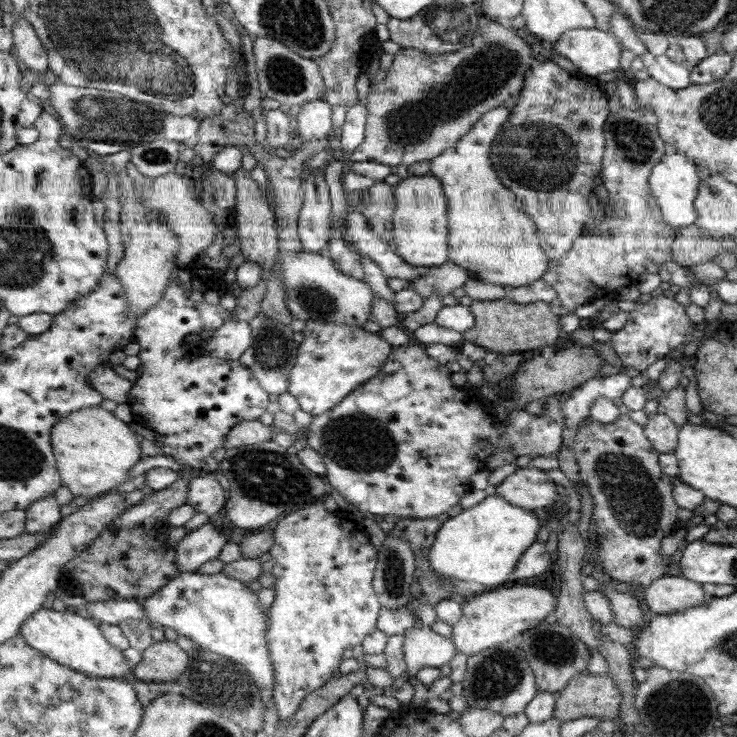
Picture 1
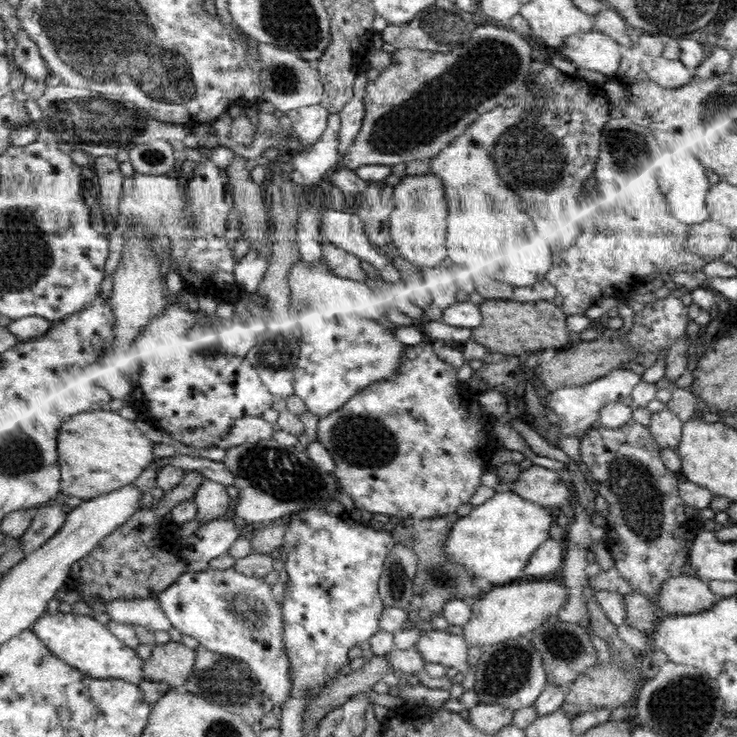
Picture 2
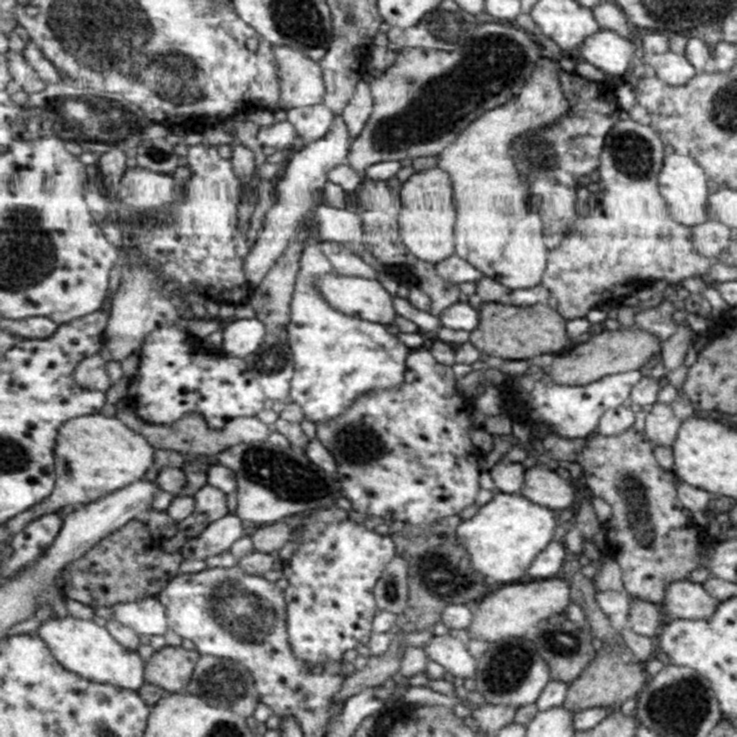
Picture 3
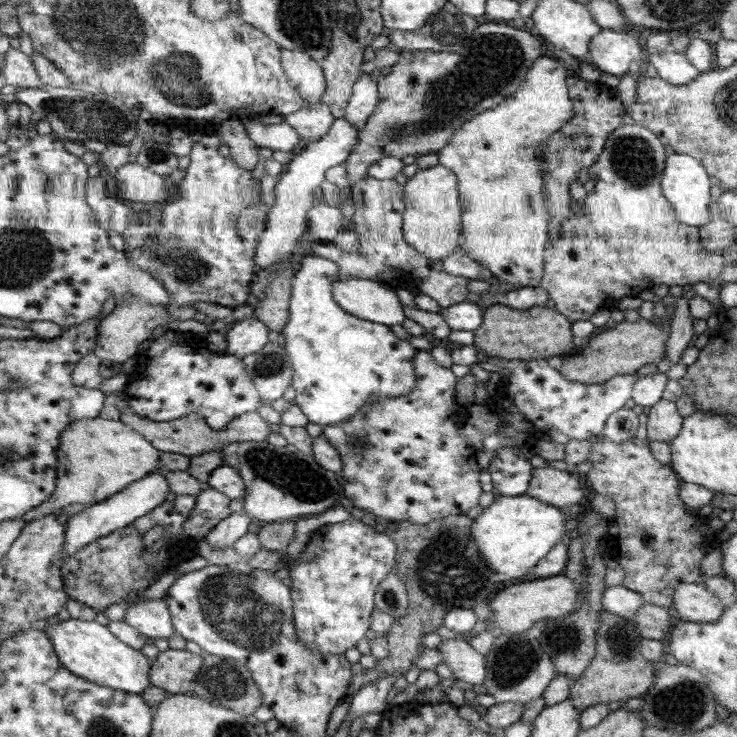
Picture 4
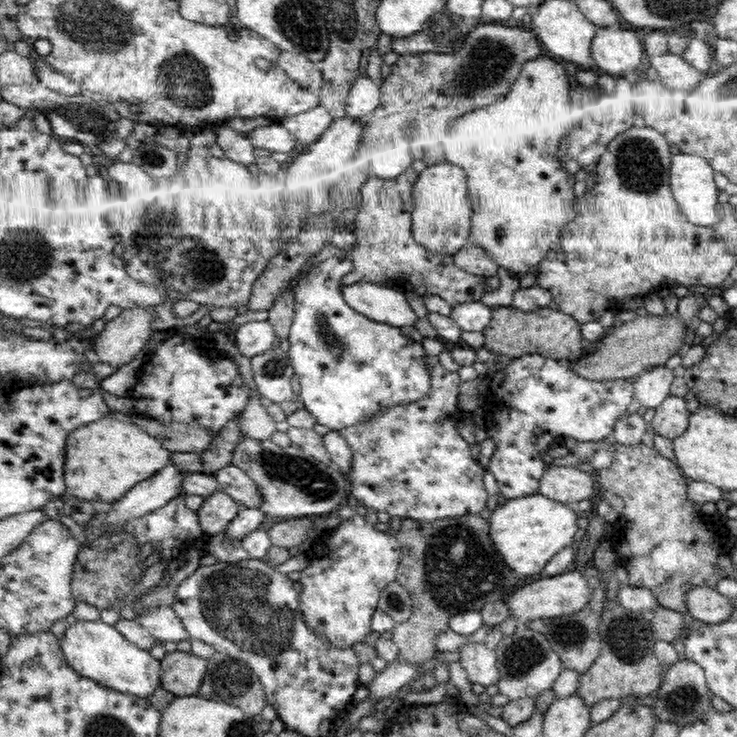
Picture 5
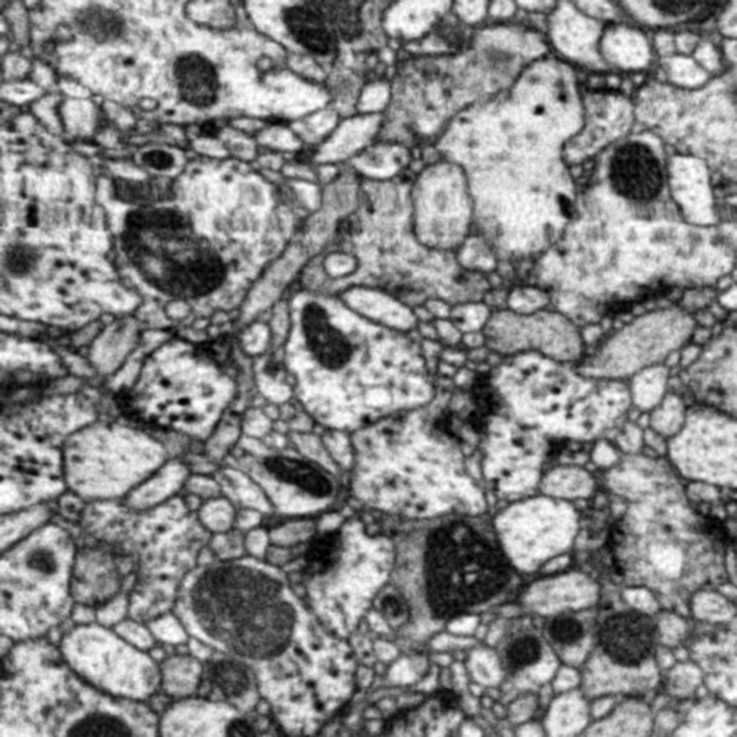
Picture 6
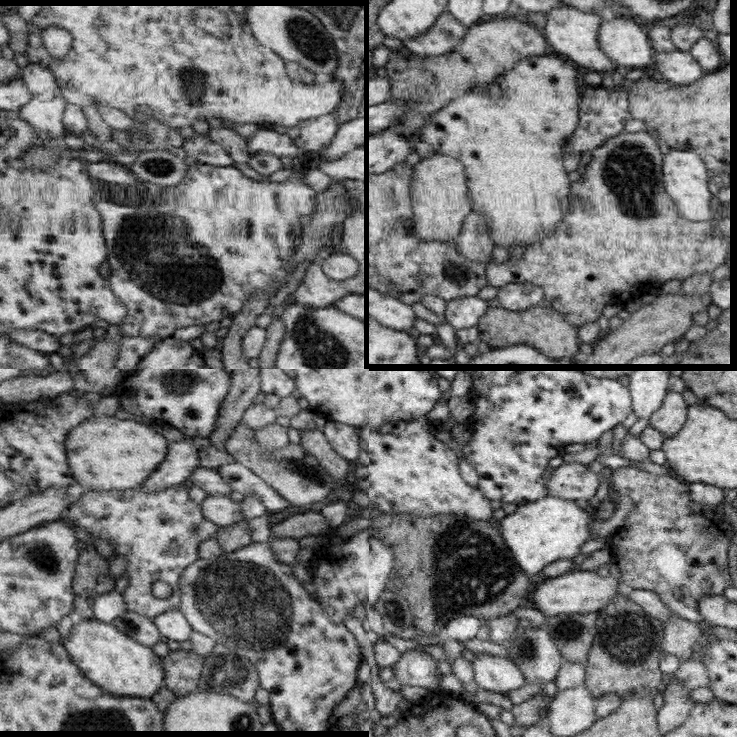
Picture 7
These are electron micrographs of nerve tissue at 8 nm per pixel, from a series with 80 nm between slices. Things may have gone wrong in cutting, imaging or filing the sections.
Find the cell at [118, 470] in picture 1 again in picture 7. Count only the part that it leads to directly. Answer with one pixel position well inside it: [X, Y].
[107, 454]

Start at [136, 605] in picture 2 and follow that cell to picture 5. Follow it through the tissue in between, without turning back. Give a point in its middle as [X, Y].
[164, 625]

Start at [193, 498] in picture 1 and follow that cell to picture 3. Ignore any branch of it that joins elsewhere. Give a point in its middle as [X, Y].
[211, 504]

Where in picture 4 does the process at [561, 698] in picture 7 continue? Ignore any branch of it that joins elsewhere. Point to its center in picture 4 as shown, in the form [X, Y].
[556, 729]

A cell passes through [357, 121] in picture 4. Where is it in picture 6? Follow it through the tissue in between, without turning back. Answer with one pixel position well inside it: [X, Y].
[377, 95]

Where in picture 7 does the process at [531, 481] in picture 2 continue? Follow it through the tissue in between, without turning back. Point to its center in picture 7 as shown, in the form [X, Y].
[572, 481]

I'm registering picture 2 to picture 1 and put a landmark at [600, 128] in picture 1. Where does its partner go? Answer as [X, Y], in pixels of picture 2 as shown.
[596, 130]

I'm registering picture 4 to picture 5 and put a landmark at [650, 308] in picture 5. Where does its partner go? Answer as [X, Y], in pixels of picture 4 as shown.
[645, 308]

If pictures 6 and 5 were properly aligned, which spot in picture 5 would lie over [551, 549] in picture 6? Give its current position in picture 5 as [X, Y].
[556, 549]

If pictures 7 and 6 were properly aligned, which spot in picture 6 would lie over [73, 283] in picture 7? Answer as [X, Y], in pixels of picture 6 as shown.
[78, 278]

